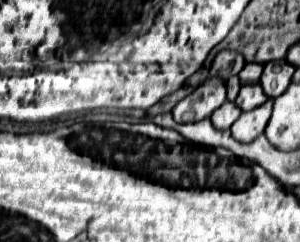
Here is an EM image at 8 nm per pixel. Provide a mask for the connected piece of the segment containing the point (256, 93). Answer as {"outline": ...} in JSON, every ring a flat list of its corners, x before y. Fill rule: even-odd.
{"outline":[[254,82,254,84,244,84,244,86,240,88,240,94,238,94,238,98,236,98,236,104,238,104,244,112,248,112,248,110,254,110,254,108,262,106,266,100,268,100,266,92,262,90,262,86,260,86,258,82]]}

